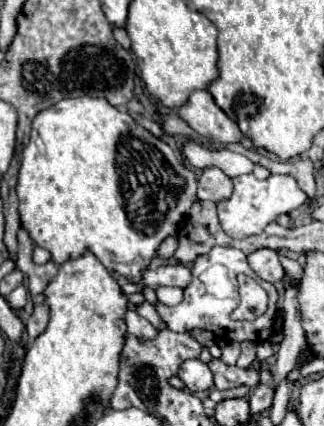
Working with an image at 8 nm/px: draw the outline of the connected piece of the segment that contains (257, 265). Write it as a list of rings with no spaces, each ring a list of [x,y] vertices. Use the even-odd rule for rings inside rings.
[[[258,249],[258,251],[250,253],[248,255],[248,263],[250,263],[252,271],[258,277],[262,277],[264,281],[278,283],[284,277],[284,269],[280,265],[278,251],[274,251],[274,249]]]

